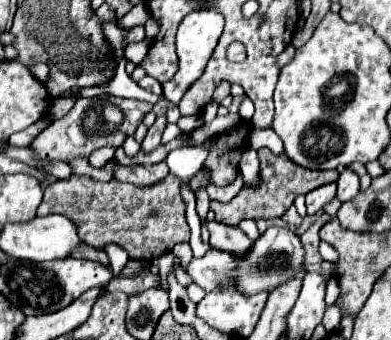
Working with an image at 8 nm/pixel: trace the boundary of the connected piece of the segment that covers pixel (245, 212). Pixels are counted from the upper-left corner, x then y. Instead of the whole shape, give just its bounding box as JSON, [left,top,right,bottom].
[212,148,338,226]

